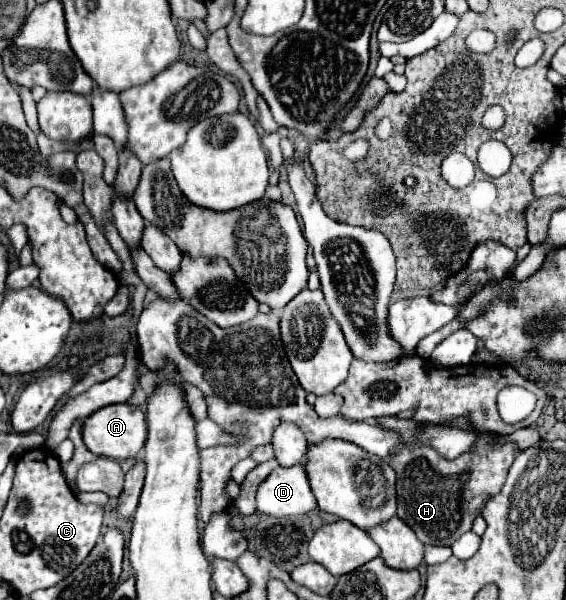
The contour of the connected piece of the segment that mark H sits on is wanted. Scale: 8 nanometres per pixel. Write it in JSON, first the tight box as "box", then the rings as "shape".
{"box":[378,416,514,546],"shape":[[[390,416],[380,418],[378,426],[392,428],[400,436],[410,438],[400,440],[406,444],[398,444],[390,458],[390,466],[396,472],[396,492],[398,492],[396,516],[416,532],[422,544],[452,546],[462,534],[472,530],[472,522],[482,512],[486,500],[490,500],[490,496],[500,492],[508,468],[514,460],[514,448],[510,444],[490,448],[490,440],[494,438],[494,434],[480,434],[474,452],[464,454],[456,460],[444,460],[432,448],[414,444],[416,424],[412,420],[400,420]]]}

